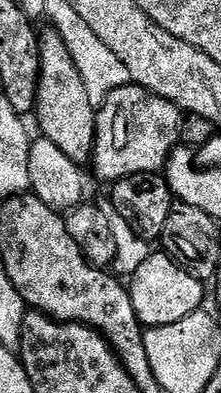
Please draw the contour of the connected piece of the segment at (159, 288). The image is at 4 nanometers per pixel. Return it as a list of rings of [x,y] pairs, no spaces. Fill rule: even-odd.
[[[152,252],[128,279],[132,308],[136,308],[136,316],[146,328],[176,324],[176,320],[203,309],[202,286],[203,279],[192,276],[164,252]]]

